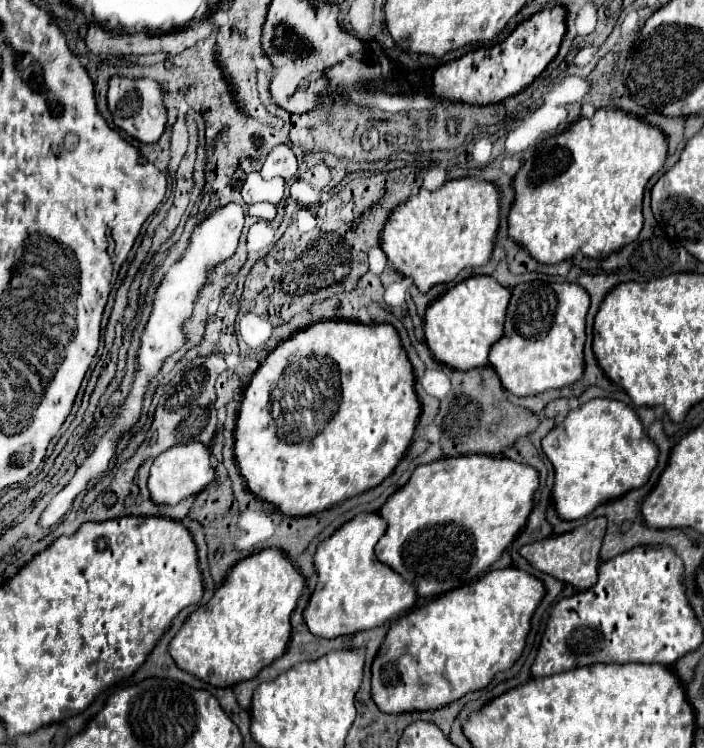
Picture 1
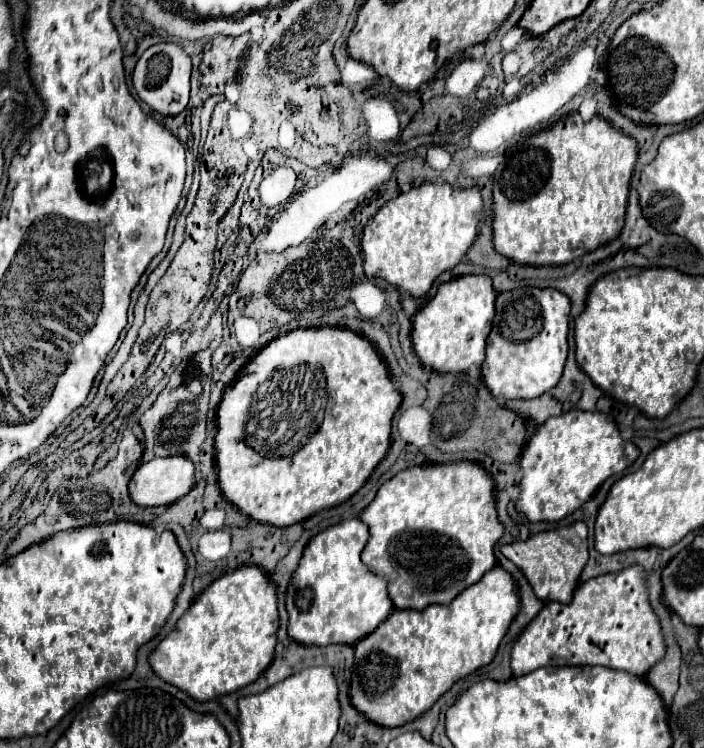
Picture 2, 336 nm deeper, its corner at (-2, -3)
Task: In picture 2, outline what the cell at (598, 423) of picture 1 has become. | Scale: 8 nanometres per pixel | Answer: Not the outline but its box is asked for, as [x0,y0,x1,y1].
[516,409,640,523]

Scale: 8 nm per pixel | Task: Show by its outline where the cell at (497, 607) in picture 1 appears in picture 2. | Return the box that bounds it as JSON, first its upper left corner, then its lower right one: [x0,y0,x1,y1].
[352,567,520,727]

